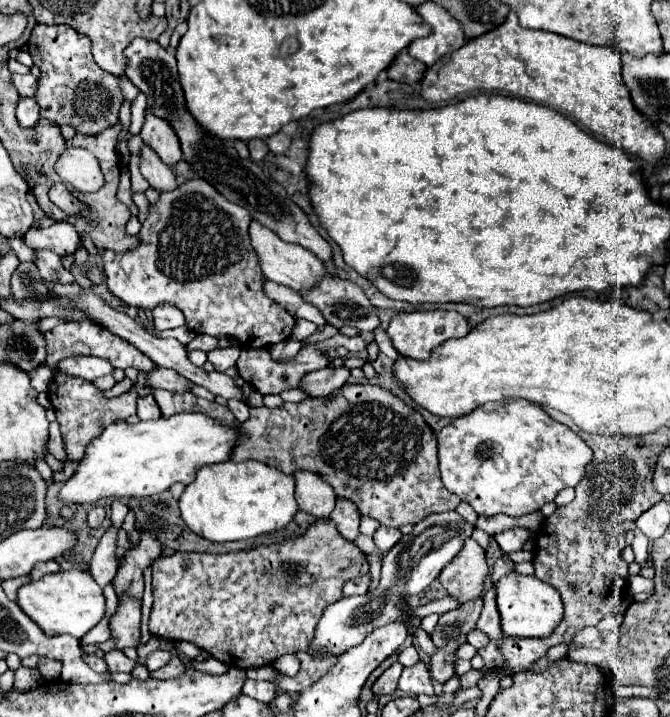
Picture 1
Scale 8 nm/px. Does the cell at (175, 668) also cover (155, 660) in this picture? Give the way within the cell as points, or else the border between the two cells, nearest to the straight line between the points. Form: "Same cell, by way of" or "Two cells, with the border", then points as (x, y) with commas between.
Two cells, with the border (151, 671), (163, 669), (169, 663), (169, 660), (172, 657)

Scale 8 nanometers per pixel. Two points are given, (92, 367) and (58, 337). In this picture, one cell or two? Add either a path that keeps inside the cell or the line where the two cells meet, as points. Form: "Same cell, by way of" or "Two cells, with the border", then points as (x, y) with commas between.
Two cells, with the border (52, 367), (55, 367), (65, 358), (83, 355), (107, 359), (115, 368)

